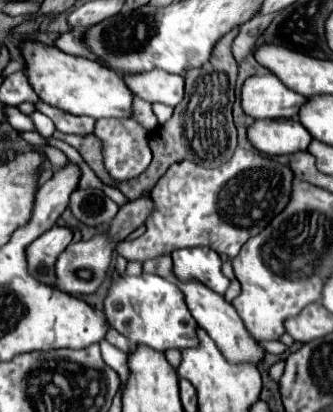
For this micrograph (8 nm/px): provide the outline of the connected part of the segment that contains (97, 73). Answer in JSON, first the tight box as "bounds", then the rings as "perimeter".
{"bounds":[20,39,132,119],"perimeter":[[[30,39],[20,43],[20,51],[26,65],[26,77],[44,103],[72,115],[90,115],[94,119],[130,117],[132,93],[114,69],[108,69],[84,57],[72,57],[54,45],[44,45]]]}

